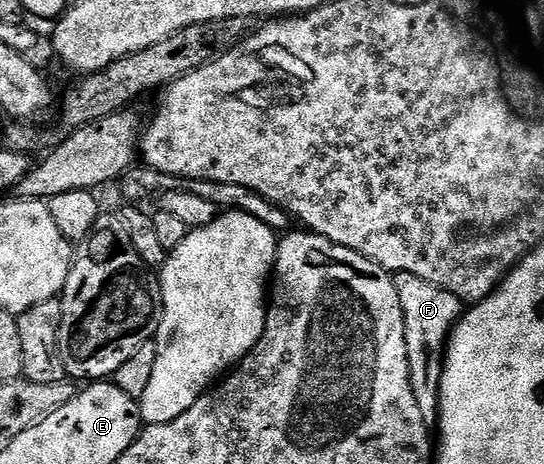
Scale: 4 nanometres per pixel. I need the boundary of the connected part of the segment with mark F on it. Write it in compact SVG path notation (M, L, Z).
M394 274L393 279L396 284L396 296L400 296L400 308L404 312L412 388L420 404L420 412L426 417L427 423L434 424L438 420L442 370L446 366L446 347L459 318L464 313L464 303L452 296L452 292L436 284L428 284L428 280L420 280L420 276Z

